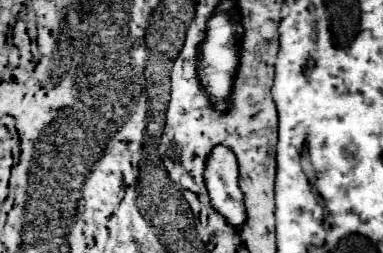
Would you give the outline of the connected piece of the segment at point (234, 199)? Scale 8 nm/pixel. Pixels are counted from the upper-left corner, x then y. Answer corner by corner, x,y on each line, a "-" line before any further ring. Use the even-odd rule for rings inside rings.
218,144
210,150
204,164
204,182
212,208
224,216
230,226
242,228
248,216
238,184
238,160
228,146

